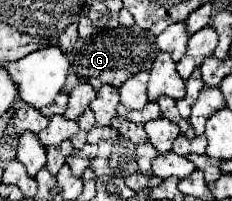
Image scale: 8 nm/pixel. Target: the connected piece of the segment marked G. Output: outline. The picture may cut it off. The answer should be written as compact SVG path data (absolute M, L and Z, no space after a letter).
M132 26L132 28L110 28L106 32L98 32L90 36L90 38L78 38L76 46L68 52L70 56L70 64L72 64L72 72L78 74L84 82L92 84L94 90L98 90L102 84L114 84L120 86L122 82L126 82L132 74L140 72L140 70L150 70L154 56L160 52L160 48L156 46L156 36L150 32L142 32L142 28Z

